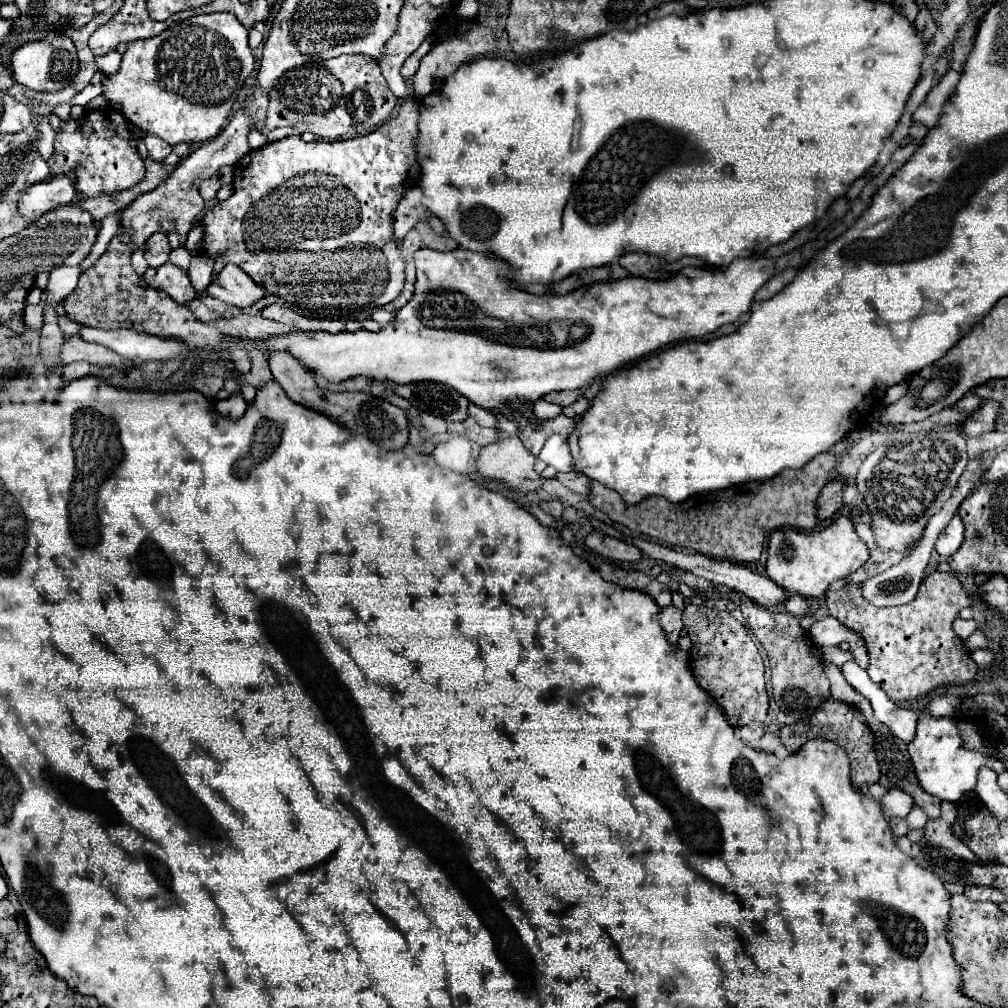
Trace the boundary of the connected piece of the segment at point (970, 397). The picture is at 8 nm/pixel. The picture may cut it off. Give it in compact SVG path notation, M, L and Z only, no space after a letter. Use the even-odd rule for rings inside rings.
M966 393L964 399L958 401L958 409L964 409L964 411L976 411L976 407L980 407L982 399L974 393Z

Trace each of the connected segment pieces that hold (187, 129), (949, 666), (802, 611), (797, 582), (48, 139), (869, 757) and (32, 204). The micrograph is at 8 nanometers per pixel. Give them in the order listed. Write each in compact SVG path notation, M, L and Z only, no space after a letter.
M232 13L194 15L170 25L164 33L128 43L122 63L114 75L104 75L104 99L118 103L128 121L146 133L158 135L170 145L202 143L216 137L226 125L238 93L254 69L254 57L248 47L248 31Z
M930 573L922 581L916 599L900 607L870 605L864 601L860 585L846 585L828 591L826 603L832 617L862 635L870 657L866 671L892 701L908 701L926 695L934 687L974 681L978 667L952 628L952 621L964 607L970 607L972 601L962 589L962 583L952 579L950 573Z
M790 595L786 601L784 601L784 609L788 611L788 613L792 613L792 615L796 615L796 617L804 617L804 615L810 615L810 607L808 607L808 603L802 599L802 597L798 597L798 595Z
M838 517L830 527L822 531L774 531L768 545L766 571L772 581L776 581L788 593L798 593L802 597L822 597L830 583L848 577L858 567L868 561L868 547L862 543L854 525L846 517Z
M42 119L36 127L36 133L38 133L38 139L34 141L34 147L38 149L38 153L44 157L44 159L50 159L52 151L54 151L54 129L52 125L48 123L48 119Z
M828 699L810 719L782 727L782 729L780 729L780 739L782 739L784 747L786 747L790 753L798 751L808 739L834 741L834 743L840 745L840 747L848 753L848 757L850 757L850 765L852 765L852 785L854 785L856 789L860 789L862 785L868 785L868 783L876 783L878 777L880 777L878 763L876 763L874 753L872 753L872 735L870 735L870 729L868 729L868 725L864 725L862 713L856 711L854 707L846 705L846 703L830 701L830 699Z
M60 175L52 181L40 181L30 185L18 201L18 211L24 219L32 221L32 217L40 217L50 209L72 203L74 197L76 189L72 175Z

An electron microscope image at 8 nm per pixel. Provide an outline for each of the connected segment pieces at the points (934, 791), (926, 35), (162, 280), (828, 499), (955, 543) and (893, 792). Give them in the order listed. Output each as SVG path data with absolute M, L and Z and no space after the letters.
M922 715L918 721L918 731L914 741L908 745L914 771L918 783L924 791L938 797L940 801L956 803L966 793L974 791L976 787L976 773L980 767L990 767L996 773L1002 773L1006 767L1000 759L988 755L986 751L968 751L962 747L962 739L958 735L958 723L952 717L932 719L930 715Z
M922 9L920 13L918 13L918 17L916 17L916 21L914 21L914 27L916 27L916 31L922 35L922 41L924 43L928 43L932 37L934 37L934 33L936 33L936 23L934 23L934 19L932 19L932 13L928 11L928 9Z
M164 263L158 269L148 269L144 275L144 281L150 287L168 293L168 297L172 297L180 305L186 305L188 301L192 301L196 297L196 291L190 285L188 273L178 269L172 263Z
M834 479L824 485L824 489L818 495L818 519L830 519L842 505L842 481Z
M954 515L954 519L948 523L948 527L940 533L936 541L936 551L940 557L950 557L958 551L958 547L964 541L964 523L960 515Z
M890 789L890 791L880 799L880 805L882 805L882 811L884 811L884 815L886 815L888 821L890 821L892 817L904 819L904 817L910 813L910 809L914 807L914 799L912 799L908 793L900 791L900 789Z

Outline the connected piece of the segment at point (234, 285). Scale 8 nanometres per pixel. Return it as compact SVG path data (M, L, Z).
M226 265L216 283L212 283L206 293L210 297L216 297L228 305L234 305L234 307L250 307L254 305L258 299L266 297L266 291L264 287L256 285L252 279L248 279L248 275L236 267L236 265Z

